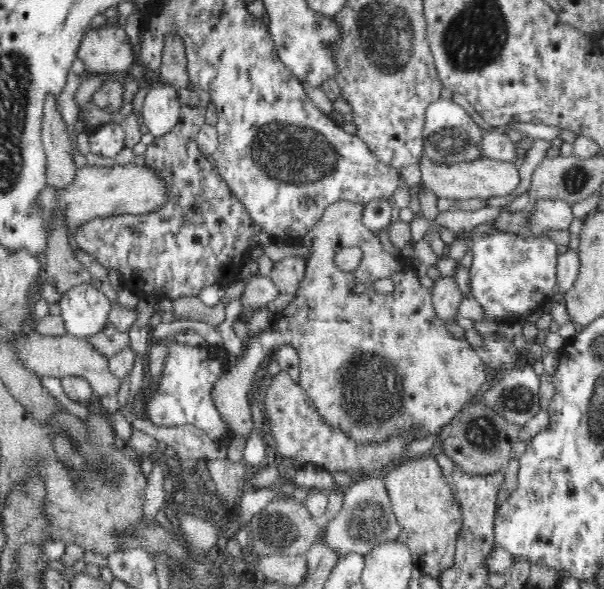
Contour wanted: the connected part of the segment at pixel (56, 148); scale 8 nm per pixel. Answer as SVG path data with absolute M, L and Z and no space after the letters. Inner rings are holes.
M48 95L43 115L43 148L47 154L47 185L62 191L72 183L77 171L72 158L71 137L62 120L58 102Z

